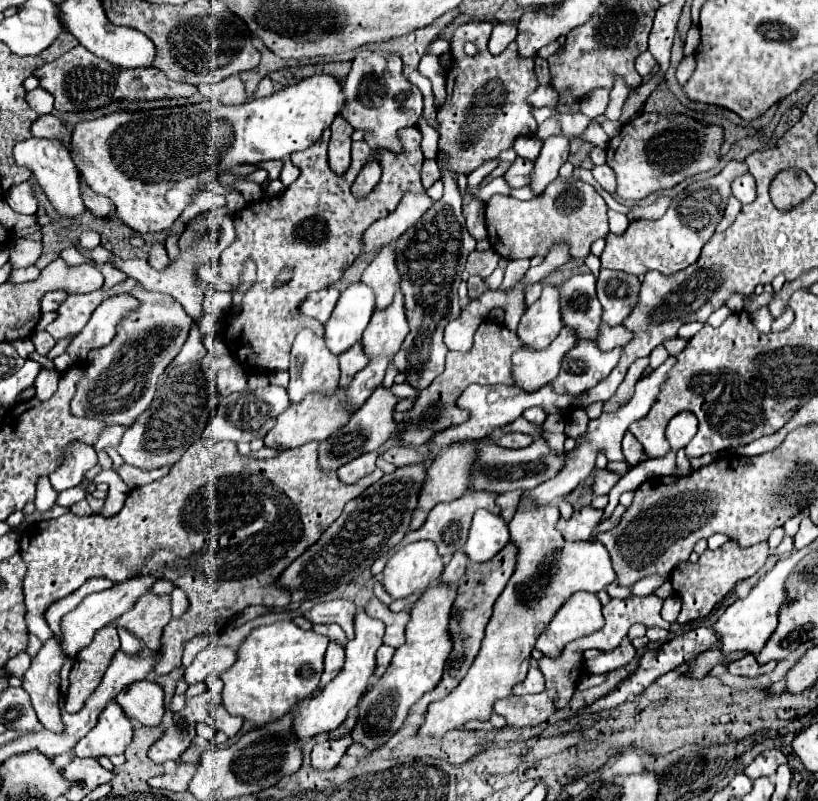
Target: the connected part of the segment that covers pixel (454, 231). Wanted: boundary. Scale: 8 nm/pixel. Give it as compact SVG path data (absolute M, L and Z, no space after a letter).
M444 165L440 167L444 175L444 197L434 203L412 229L408 229L396 241L396 265L402 277L402 293L406 305L406 319L410 333L402 349L394 355L394 365L408 375L408 383L416 389L426 389L442 371L448 347L442 341L444 325L458 317L458 285L462 281L462 271L466 257L476 249L474 237L466 229L462 217L462 197L458 193L454 173Z

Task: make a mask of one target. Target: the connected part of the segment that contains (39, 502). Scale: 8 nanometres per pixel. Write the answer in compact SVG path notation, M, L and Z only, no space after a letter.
M40 477L36 485L36 509L38 511L48 511L56 504L56 491L50 487L48 477Z

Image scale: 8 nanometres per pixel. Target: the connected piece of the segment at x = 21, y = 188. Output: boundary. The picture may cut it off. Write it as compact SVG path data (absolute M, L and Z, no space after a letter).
M20 183L14 185L8 193L6 193L6 203L16 211L16 213L24 213L24 215L34 215L38 209L38 201L36 195L32 191L32 187L28 183Z

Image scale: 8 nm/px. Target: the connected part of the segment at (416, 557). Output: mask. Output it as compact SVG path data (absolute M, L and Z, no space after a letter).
M432 541L400 547L384 567L384 589L392 599L424 593L442 573L442 557Z

